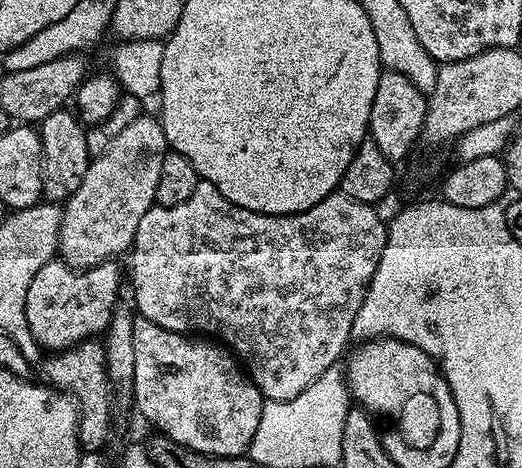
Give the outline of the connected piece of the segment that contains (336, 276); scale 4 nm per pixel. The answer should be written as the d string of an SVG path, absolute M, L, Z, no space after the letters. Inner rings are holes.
M202 179L198 187L194 187L194 195L186 199L186 203L178 203L174 207L155 204L150 211L146 211L146 215L142 215L142 223L138 223L138 231L134 235L130 250L133 297L131 300L134 302L135 312L151 323L170 331L187 335L207 335L223 343L242 362L248 377L264 398L270 401L294 399L302 395L302 391L306 391L306 387L310 387L310 383L314 383L314 379L322 376L331 365L337 364L341 360L339 357L343 358L349 348L348 341L353 340L354 315L358 315L358 307L362 307L362 301L366 299L366 293L374 279L374 271L382 259L382 247L388 234L385 218L380 218L376 211L373 206L358 199L350 199L339 191L331 193L329 197L322 199L322 203L314 203L314 207L301 213L270 215L246 211L246 207L230 203L230 199L226 199L226 195L222 195L222 191L214 187L214 183Z

